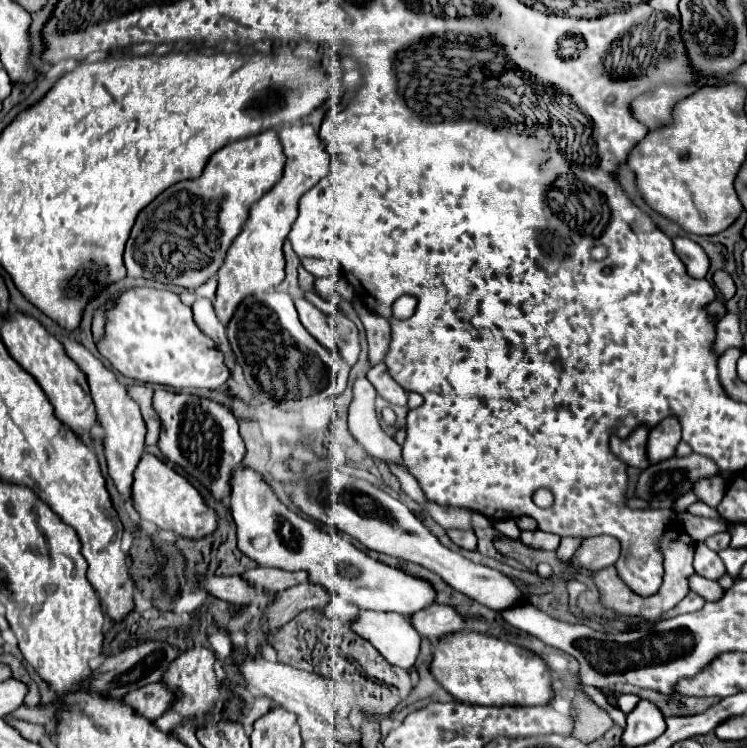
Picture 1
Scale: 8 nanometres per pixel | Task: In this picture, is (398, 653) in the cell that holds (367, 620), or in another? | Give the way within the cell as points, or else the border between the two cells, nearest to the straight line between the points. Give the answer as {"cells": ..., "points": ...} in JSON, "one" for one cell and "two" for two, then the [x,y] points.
{"cells":"one","points":[[388,632]]}

